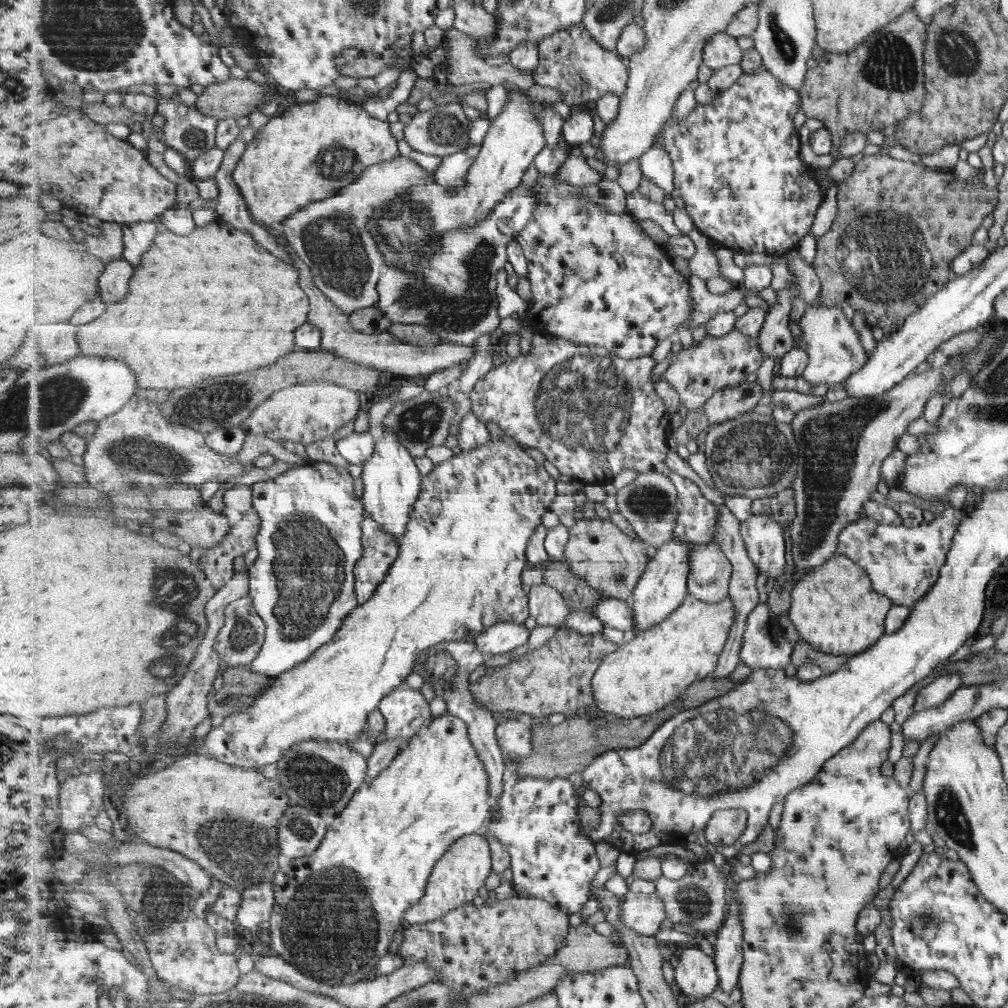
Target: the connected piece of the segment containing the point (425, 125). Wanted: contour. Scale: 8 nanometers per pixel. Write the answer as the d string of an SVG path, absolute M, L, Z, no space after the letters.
M453 101L444 105L437 105L431 110L421 111L412 116L410 122L404 126L404 140L415 151L442 159L444 156L465 151L465 148L468 148L470 126L471 120L465 116L463 104Z

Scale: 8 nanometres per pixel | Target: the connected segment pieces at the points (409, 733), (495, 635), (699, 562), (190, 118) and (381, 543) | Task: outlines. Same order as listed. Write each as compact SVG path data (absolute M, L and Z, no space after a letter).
M398 687L379 707L387 719L384 740L415 737L421 727L428 727L434 719L428 704L429 700L421 690Z
M501 622L488 631L476 636L475 642L479 651L487 657L511 653L515 648L526 646L532 636L525 624Z
M717 542L699 546L691 556L693 576L689 576L688 590L708 603L725 600L730 594L733 563Z
M135 84L135 86L127 86L127 90L132 94L145 94L156 99L155 113L164 117L159 137L168 149L181 152L187 160L193 162L200 159L209 150L216 148L216 130L219 121L217 117L200 114L194 106L180 105L176 98L160 98L157 94L157 86Z
M364 509L365 555L356 566L356 593L359 604L363 604L376 594L377 587L385 580L389 569L400 555L399 542L385 531L371 512Z

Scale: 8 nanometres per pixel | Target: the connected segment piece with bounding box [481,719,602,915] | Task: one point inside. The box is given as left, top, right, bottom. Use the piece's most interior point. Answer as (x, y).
(552, 859)

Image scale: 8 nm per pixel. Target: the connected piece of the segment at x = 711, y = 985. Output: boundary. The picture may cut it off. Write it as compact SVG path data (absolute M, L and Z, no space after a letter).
M697 945L682 951L674 968L680 995L688 1000L705 1000L720 987L714 957L707 956Z

